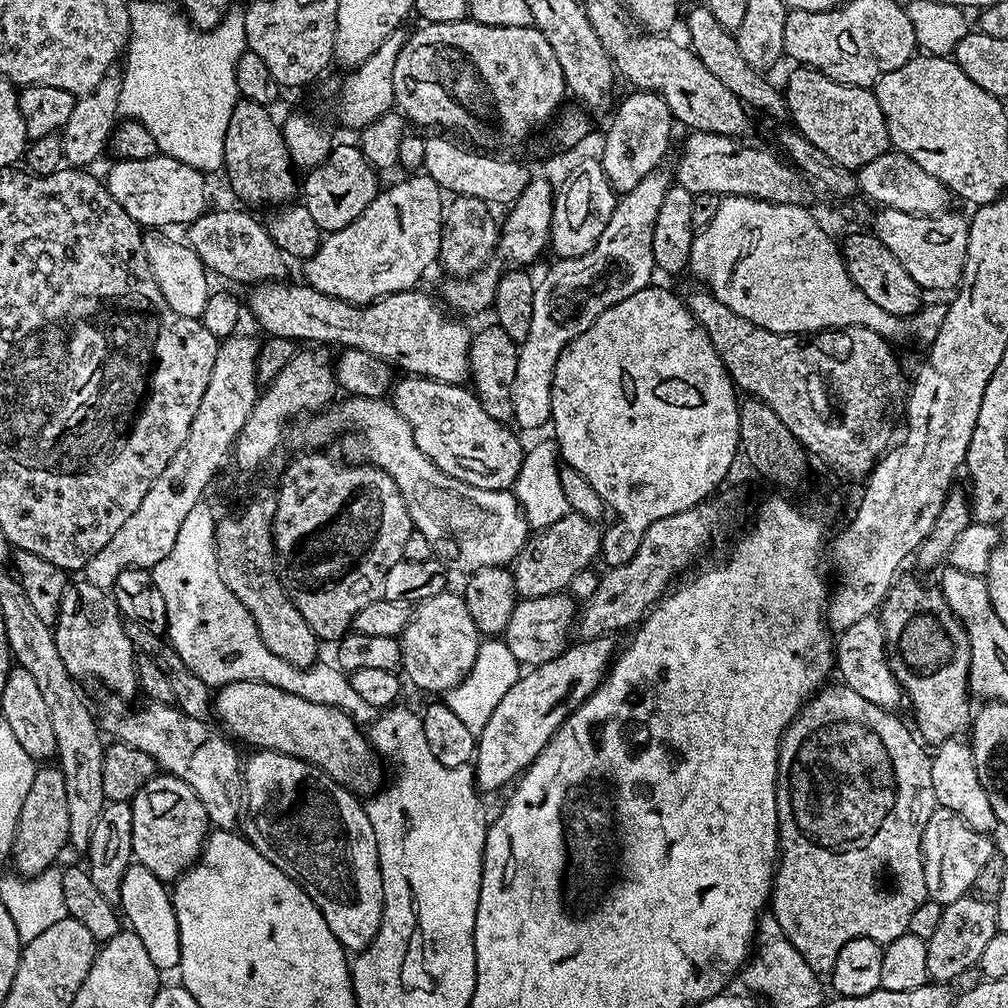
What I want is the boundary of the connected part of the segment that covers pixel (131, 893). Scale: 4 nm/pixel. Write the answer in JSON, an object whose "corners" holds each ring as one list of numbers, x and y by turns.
{"corners":[[134,862,123,875,119,900,118,906,127,925,132,932,138,934,150,962,153,962,155,968,161,972,175,971,181,960,181,935,178,934,177,915,174,914,172,897,167,885,151,874,146,866]]}

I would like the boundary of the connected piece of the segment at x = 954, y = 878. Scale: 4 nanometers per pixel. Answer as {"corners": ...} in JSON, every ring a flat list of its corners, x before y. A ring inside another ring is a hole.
{"corners":[[937,806,930,814,922,834,928,899,945,905,969,895,986,862,990,862,990,858,994,855,992,839,991,835,971,828,961,816,954,814,949,808]]}

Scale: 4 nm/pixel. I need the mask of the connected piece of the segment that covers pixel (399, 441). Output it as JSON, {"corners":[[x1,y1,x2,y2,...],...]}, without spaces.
{"corners":[[348,396,344,401,333,403,327,410,313,415,312,420,304,428,304,440,308,443,307,447,312,450,319,449,321,446,328,446,335,436,340,436,343,432,349,432,352,435,352,444,360,448,360,452,367,463,382,469,398,486,402,494,402,502,406,502,406,510,412,519,413,529,422,534,426,534,433,553,439,559,443,560,445,565,457,568,463,574,471,574,489,568,498,566,499,568,511,565,516,556,522,550,522,546,527,542,530,535,528,520,524,515,523,509,516,500,516,495,512,490,503,492,502,490,482,490,478,486,470,486,458,478,450,478,414,442,414,434,397,410,387,400,375,400,374,398,358,398,357,396]]}

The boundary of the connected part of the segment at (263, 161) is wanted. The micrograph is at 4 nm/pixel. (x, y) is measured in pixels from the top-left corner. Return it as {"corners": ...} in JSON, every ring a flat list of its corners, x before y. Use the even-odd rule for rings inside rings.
{"corners":[[241,99,234,106,234,114,230,114,230,126,226,126,226,146,224,147,223,171,225,173,228,172,228,184,230,187,232,187,233,194,236,195,238,199,245,200,245,202,240,201,240,202,243,202,245,205,248,205,248,204,276,204,272,206,280,206,280,205,283,205,285,202,291,201,293,197,295,197,292,195,294,195,295,192,297,195,297,192,298,192,298,176,296,180,295,174,297,175,297,173,294,171,294,165,292,163,292,159,290,158,290,154,288,153,288,147,285,146,284,144,284,133,282,131,281,125,277,123,277,121,275,124,275,122,272,121,271,114,268,112,271,112,271,111,269,111,269,109,265,107,265,105,255,104,254,102,250,102,249,100]]}

